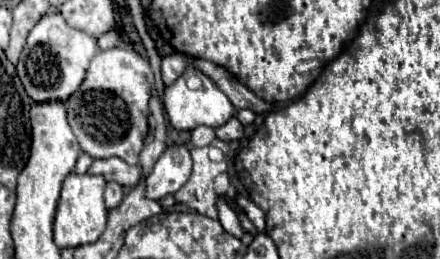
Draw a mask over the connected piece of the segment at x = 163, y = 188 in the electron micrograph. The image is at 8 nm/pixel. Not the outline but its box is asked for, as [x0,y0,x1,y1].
[146,145,192,201]

